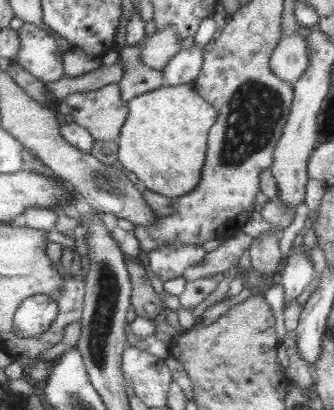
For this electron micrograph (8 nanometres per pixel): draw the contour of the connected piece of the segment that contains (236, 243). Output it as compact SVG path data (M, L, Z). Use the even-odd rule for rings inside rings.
M242 231L237 232L234 236L227 238L215 251L207 253L204 261L185 269L182 276L186 281L195 281L201 278L211 278L216 273L235 268L252 243L251 236L247 236Z

